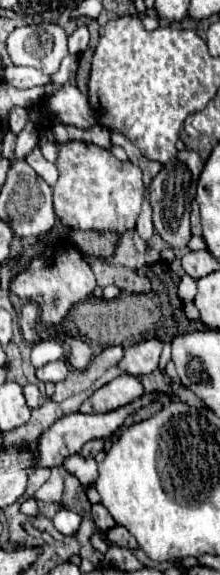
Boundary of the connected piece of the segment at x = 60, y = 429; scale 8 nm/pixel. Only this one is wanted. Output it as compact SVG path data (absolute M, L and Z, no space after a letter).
M149 394L149 396L143 396L139 400L135 400L131 406L123 406L119 410L113 410L113 412L107 412L107 414L83 414L83 412L73 412L73 414L67 414L63 418L59 418L55 424L51 424L51 428L47 428L39 440L35 442L35 468L53 468L53 466L61 466L61 462L79 452L83 448L85 442L89 440L95 440L95 438L109 438L115 430L121 428L123 420L127 414L135 412L137 408L141 406L147 406L155 396Z

